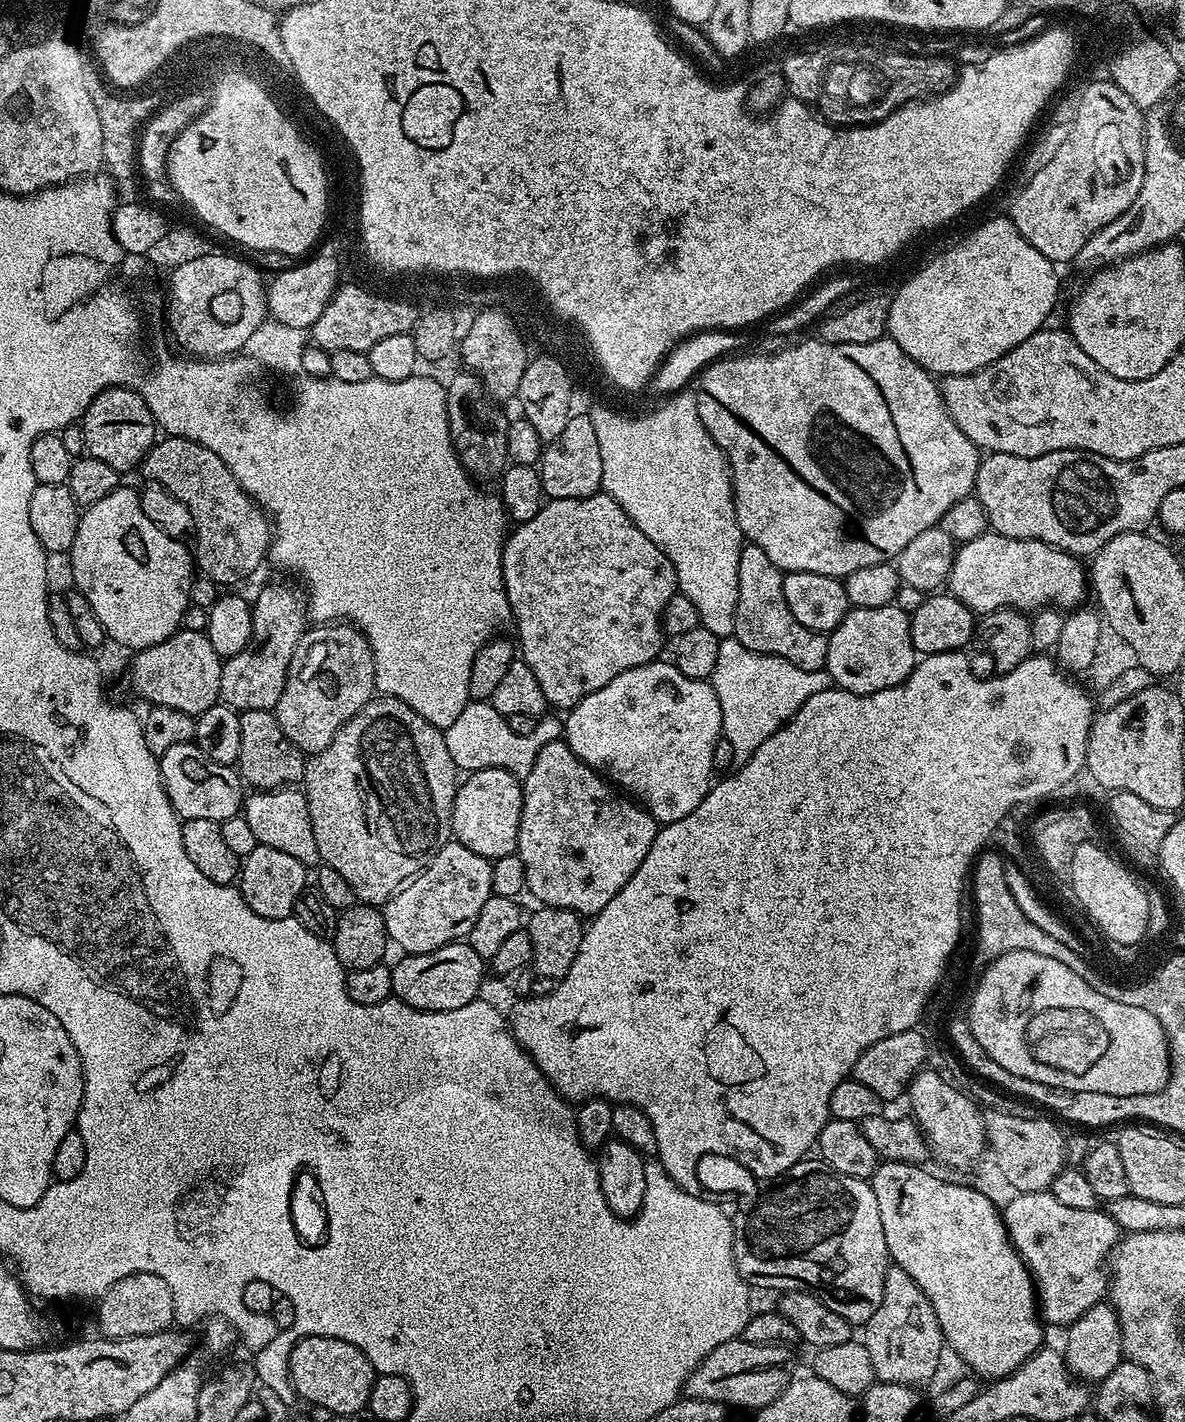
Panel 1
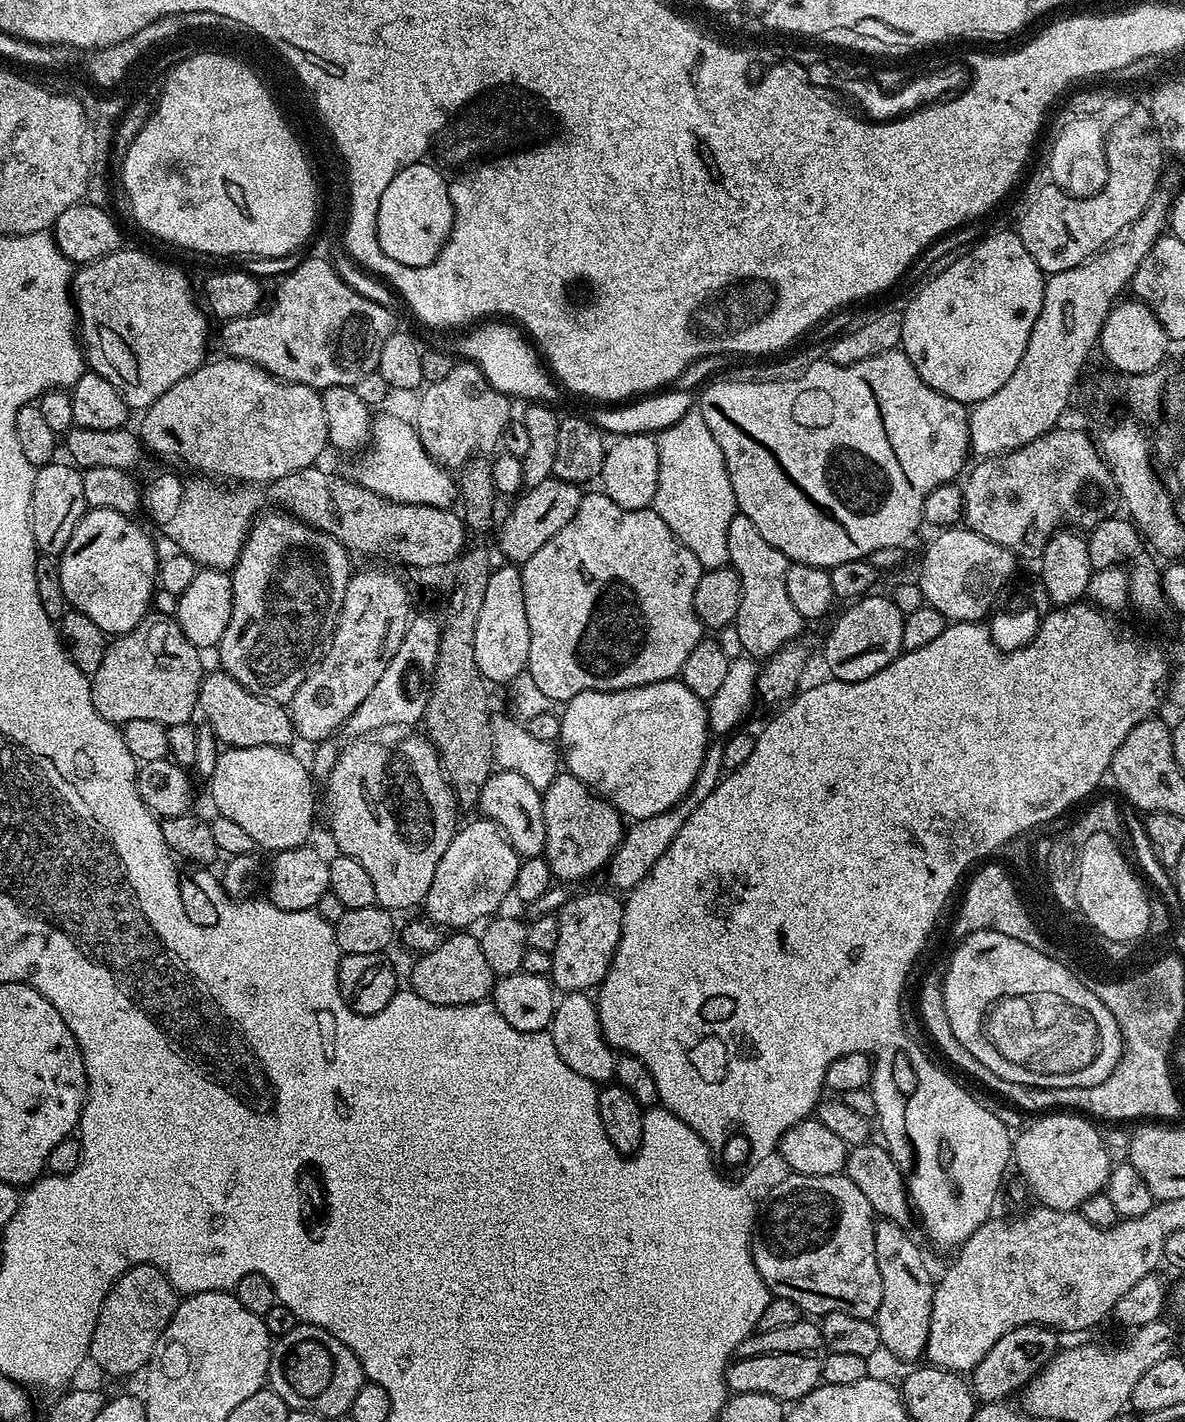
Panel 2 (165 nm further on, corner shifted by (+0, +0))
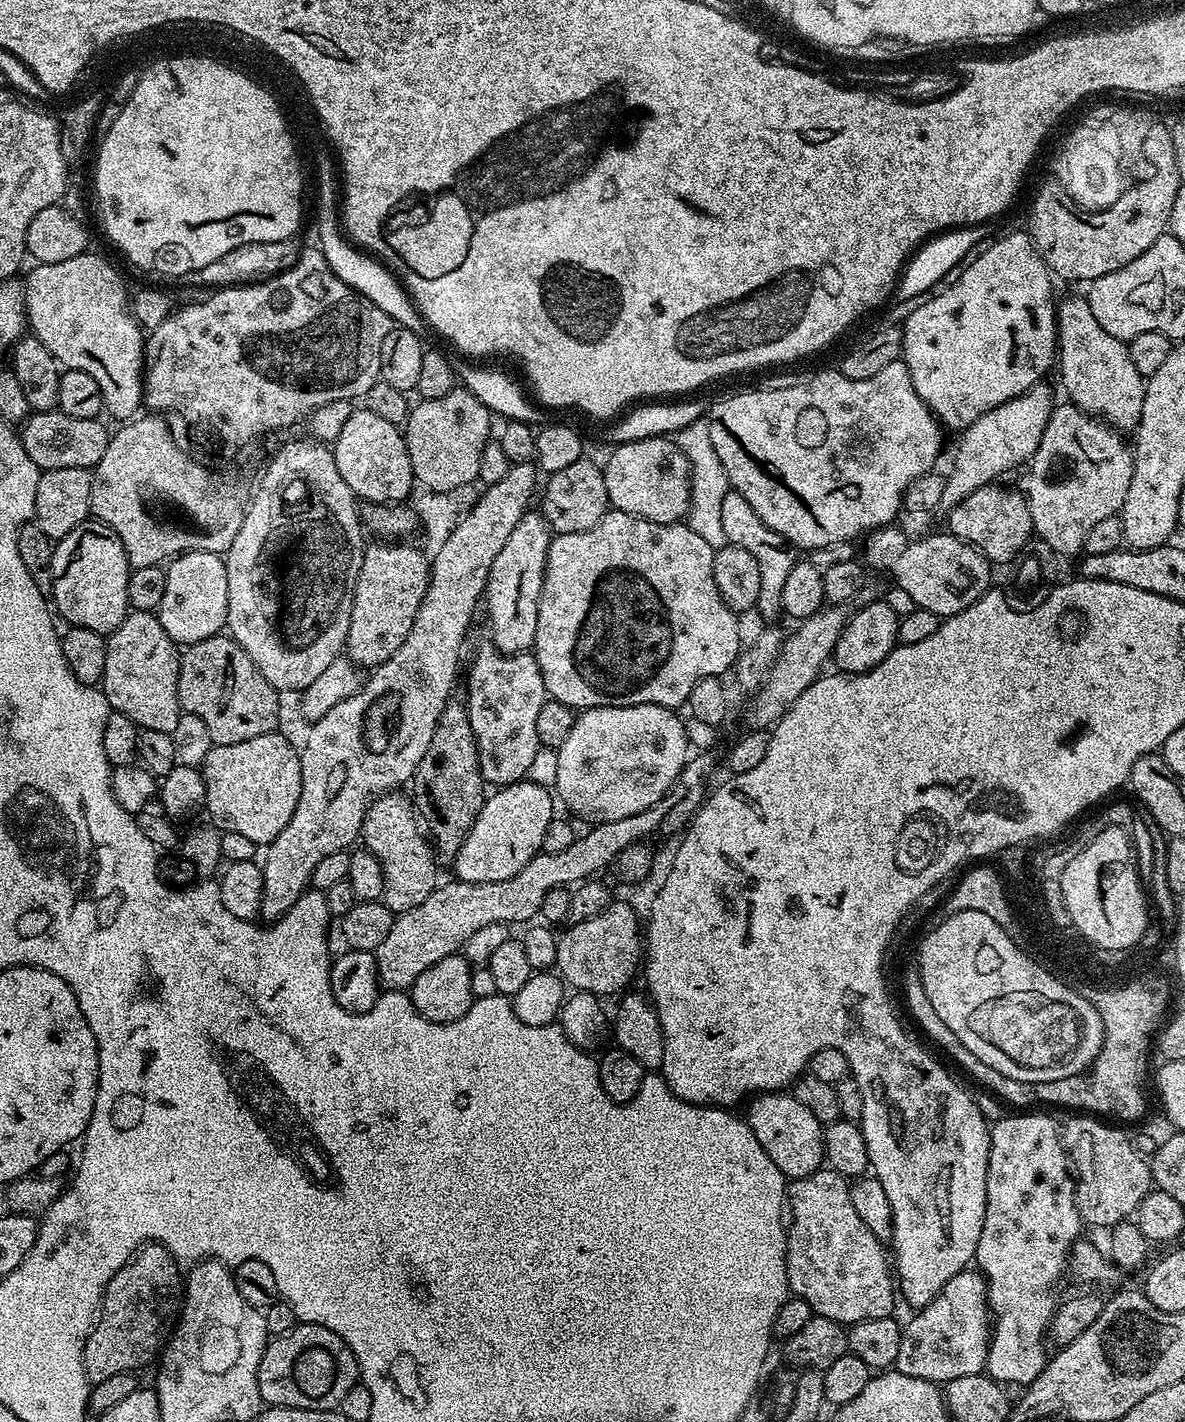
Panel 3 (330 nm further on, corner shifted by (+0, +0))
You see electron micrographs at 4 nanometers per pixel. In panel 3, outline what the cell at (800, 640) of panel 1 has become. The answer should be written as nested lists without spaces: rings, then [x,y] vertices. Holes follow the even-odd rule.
[[[729,490],[719,497],[718,502],[722,506],[722,530],[726,534],[728,543],[742,546],[742,550],[750,550],[750,555],[758,562],[758,571],[762,577],[762,590],[758,590],[755,611],[760,612],[762,619],[768,620],[764,622],[772,622],[776,615],[779,617],[784,611],[782,589],[790,570],[794,570],[796,565],[797,549],[793,548],[786,538],[782,538],[782,534],[778,534],[778,530],[770,530],[770,526],[766,526],[766,522],[762,522],[762,518],[758,518],[758,514],[754,514],[750,502],[746,502],[746,498],[742,498],[742,494]]]

